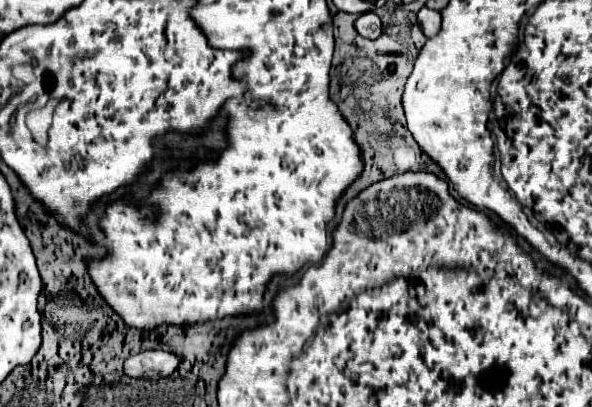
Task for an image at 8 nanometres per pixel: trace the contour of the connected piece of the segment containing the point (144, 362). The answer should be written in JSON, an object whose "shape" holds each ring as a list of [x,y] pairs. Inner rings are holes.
{"shape":[[[149,350],[139,352],[135,356],[129,356],[125,360],[123,372],[129,378],[147,378],[147,380],[159,380],[163,376],[173,374],[173,370],[179,366],[179,358],[163,352],[163,350]]]}

